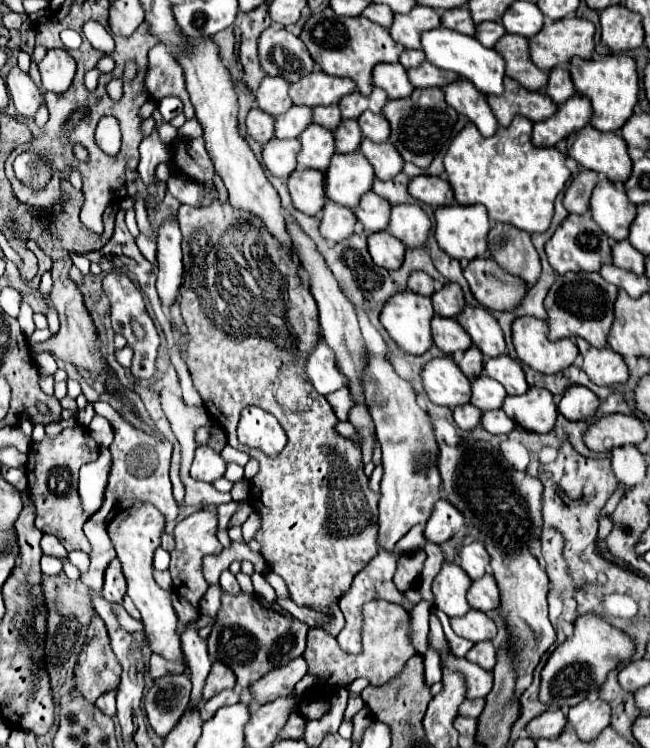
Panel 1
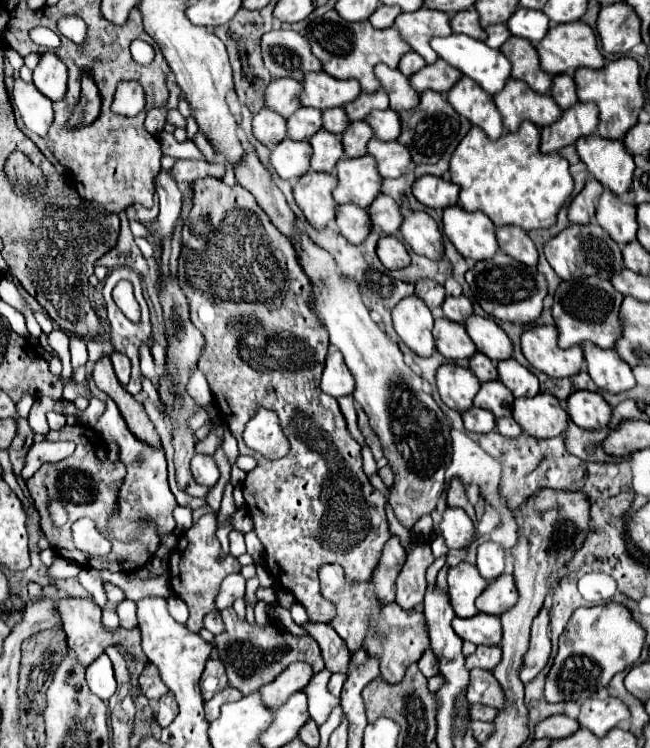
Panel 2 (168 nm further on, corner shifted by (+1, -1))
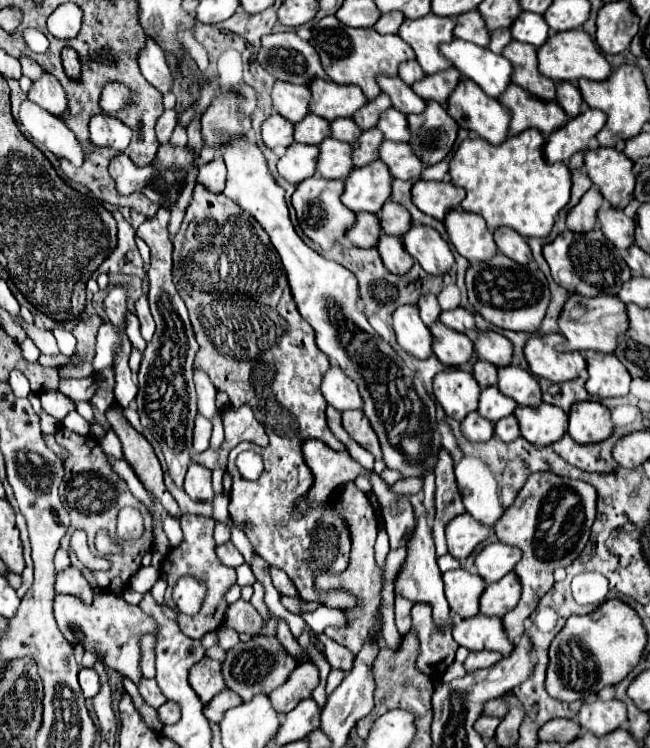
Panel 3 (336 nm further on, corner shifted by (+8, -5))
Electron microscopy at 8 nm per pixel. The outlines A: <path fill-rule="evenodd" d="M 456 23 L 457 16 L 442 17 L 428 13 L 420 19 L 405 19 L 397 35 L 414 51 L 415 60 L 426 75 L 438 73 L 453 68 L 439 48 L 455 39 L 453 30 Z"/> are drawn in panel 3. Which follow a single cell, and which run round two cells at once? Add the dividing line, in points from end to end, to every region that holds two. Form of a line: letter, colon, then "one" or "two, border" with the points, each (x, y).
A: one

